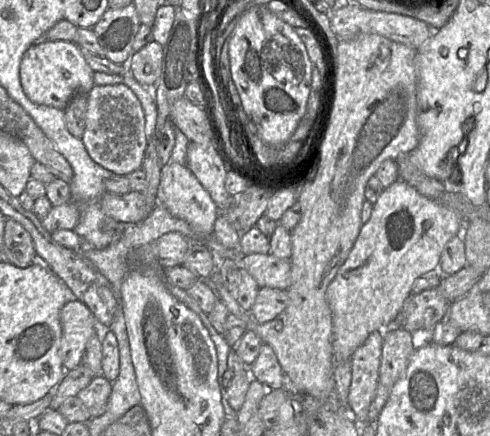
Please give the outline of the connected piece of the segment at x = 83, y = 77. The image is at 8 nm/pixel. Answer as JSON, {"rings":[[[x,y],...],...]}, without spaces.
{"rings":[[[37,41],[23,54],[20,81],[24,94],[35,104],[64,110],[77,93],[89,93],[95,86],[94,71],[85,61],[83,52],[73,42]]]}

